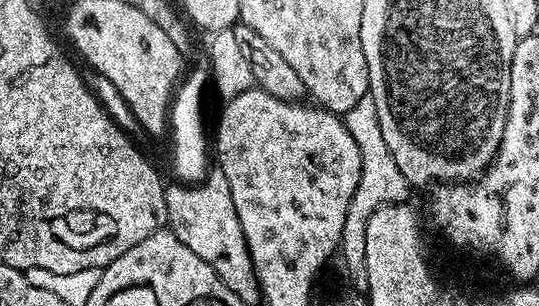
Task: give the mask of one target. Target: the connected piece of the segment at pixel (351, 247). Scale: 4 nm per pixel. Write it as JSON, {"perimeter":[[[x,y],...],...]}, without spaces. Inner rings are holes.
{"perimeter":[[[369,94],[364,95],[343,118],[351,137],[355,137],[355,145],[359,145],[361,172],[355,197],[351,197],[351,205],[347,205],[347,221],[343,221],[339,255],[340,258],[345,258],[345,267],[353,278],[352,286],[361,289],[367,284],[367,221],[371,221],[379,208],[400,204],[404,200],[401,198],[411,191],[411,185],[403,177],[399,165],[395,165],[395,157],[391,157],[391,149],[387,149],[387,141],[383,141],[383,129],[379,129],[379,113],[375,113],[375,101]]]}

